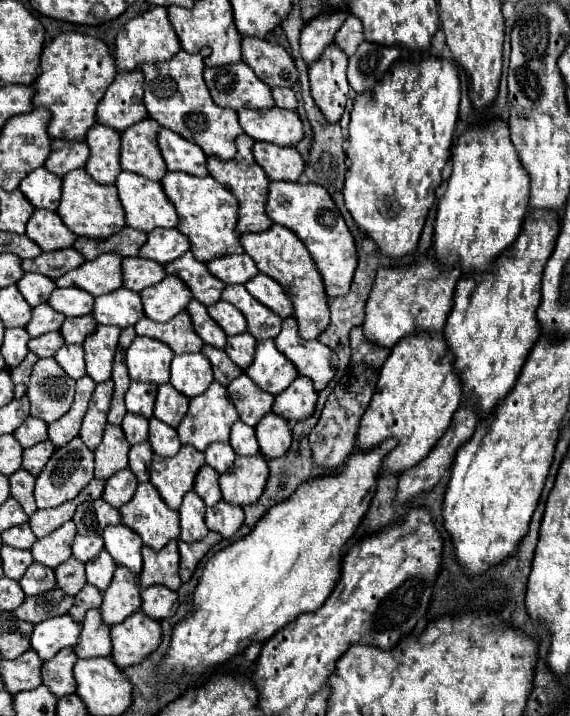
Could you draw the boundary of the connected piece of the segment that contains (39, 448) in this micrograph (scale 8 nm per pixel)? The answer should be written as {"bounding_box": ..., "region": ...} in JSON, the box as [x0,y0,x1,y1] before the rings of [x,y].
{"bounding_box":[23,440,55,476],"region":[[[49,440],[39,442],[39,444],[31,446],[31,448],[25,448],[23,450],[23,468],[27,472],[31,472],[33,476],[37,476],[43,470],[43,466],[47,464],[47,460],[49,460],[49,456],[53,452],[55,452],[55,446]]]}

